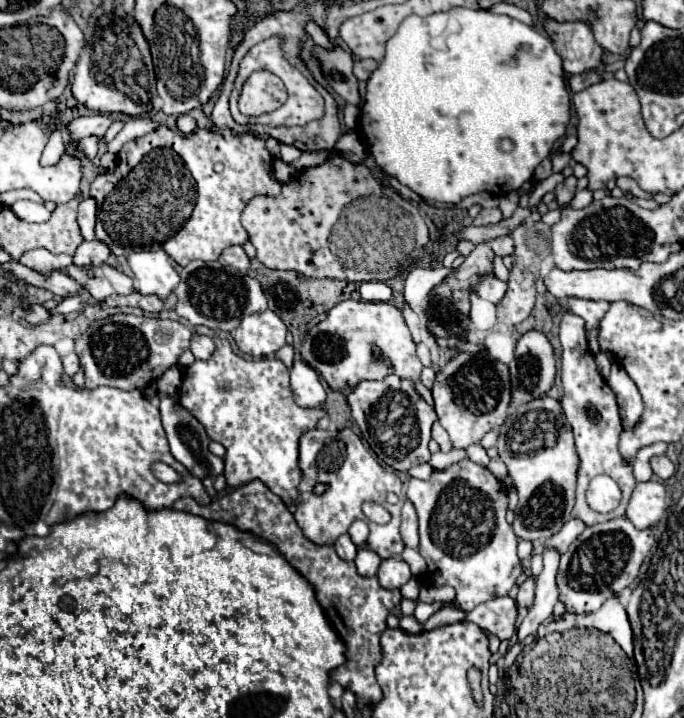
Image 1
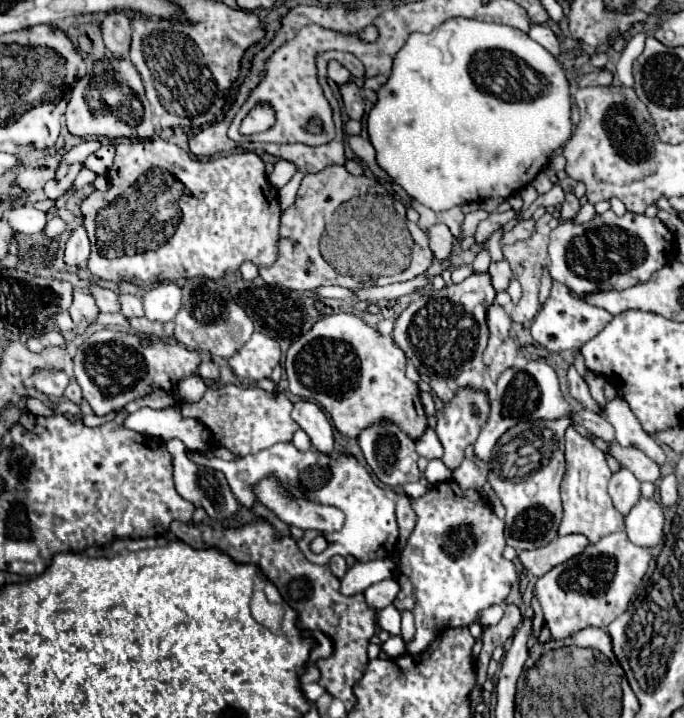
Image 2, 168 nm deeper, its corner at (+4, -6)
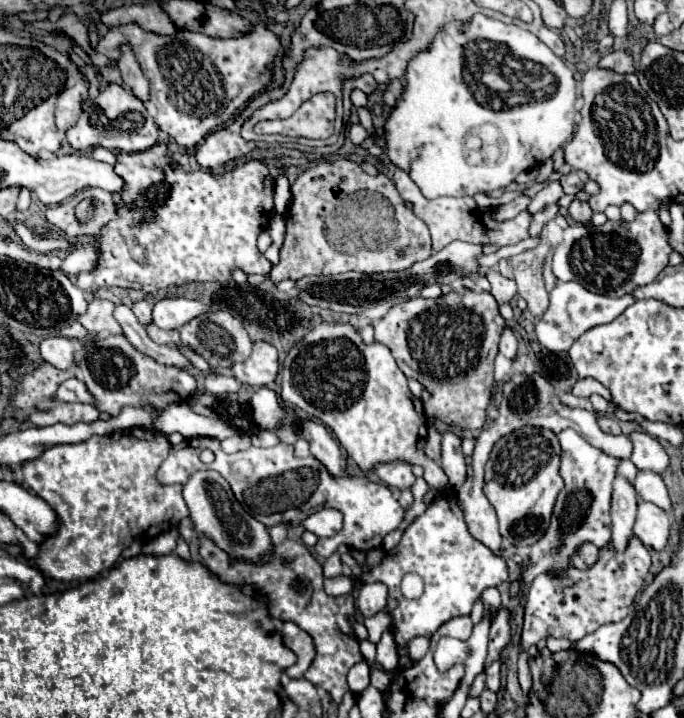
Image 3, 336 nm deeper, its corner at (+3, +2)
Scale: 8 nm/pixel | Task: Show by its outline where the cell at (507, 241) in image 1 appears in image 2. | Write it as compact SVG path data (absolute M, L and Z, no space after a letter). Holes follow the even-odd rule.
M499 261L499 263L491 263L489 267L489 275L491 275L491 285L497 293L501 291L507 291L509 287L509 281L513 279L513 273L511 273L511 267L507 261Z

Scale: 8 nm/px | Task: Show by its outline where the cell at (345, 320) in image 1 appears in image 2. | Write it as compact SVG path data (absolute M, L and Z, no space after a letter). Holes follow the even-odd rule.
M333 313L319 319L311 331L301 335L285 355L285 371L289 381L289 391L297 399L305 399L317 403L327 415L331 415L333 425L343 437L357 439L359 433L375 423L393 423L397 425L409 439L419 439L427 429L427 417L423 405L419 401L417 383L405 377L407 359L399 347L395 347L389 335L377 335L373 327L361 321L351 313Z

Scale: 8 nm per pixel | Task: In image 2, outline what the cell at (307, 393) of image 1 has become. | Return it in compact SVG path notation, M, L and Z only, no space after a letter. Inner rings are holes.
M297 401L291 413L293 421L309 435L311 447L323 455L333 453L333 427L327 421L323 409L315 403L307 401Z

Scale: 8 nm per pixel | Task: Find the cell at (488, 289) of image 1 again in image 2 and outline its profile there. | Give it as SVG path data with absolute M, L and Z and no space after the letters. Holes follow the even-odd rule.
M491 305L489 307L489 313L487 313L487 323L489 323L491 333L497 335L501 341L505 341L509 337L509 333L511 333L511 319L505 313L503 307Z

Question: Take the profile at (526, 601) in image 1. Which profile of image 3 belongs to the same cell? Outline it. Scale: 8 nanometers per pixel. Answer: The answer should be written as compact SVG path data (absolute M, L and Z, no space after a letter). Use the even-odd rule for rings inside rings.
M500 609L496 611L496 617L490 625L490 643L488 643L488 657L486 657L486 667L500 657L500 651L506 647L510 641L510 611Z

